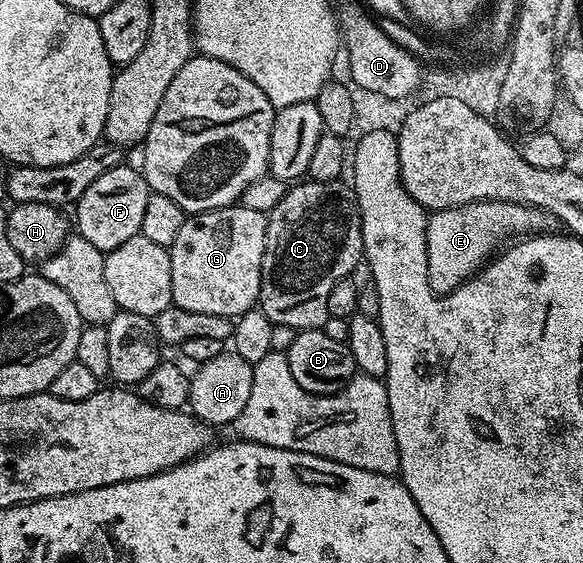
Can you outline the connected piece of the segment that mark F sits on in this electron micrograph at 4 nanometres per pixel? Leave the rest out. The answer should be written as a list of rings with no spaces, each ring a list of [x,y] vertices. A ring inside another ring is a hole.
[[[121,165],[102,173],[86,193],[74,205],[76,219],[74,215],[75,230],[94,249],[105,253],[118,249],[118,245],[123,245],[125,241],[130,241],[130,237],[140,234],[142,229],[142,216],[146,209],[146,201],[150,192],[148,183],[143,174],[127,165]]]

